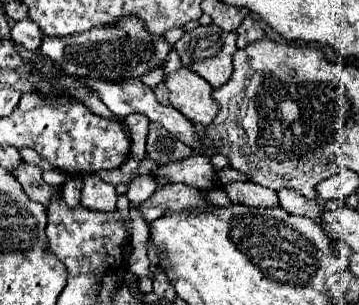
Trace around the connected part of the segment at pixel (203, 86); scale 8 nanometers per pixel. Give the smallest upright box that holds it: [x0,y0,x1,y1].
[164,67,218,125]

